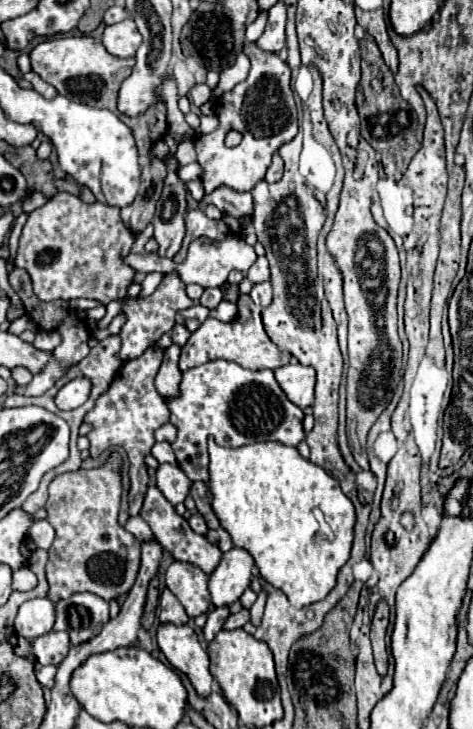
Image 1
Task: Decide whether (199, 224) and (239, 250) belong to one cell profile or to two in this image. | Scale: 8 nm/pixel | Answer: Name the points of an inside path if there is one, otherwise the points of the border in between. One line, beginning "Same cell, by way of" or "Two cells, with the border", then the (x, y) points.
Two cells, with the border (173, 262), (183, 262), (186, 259), (189, 245), (195, 239), (208, 238), (212, 241), (223, 241), (223, 239), (226, 239), (227, 235), (230, 234)

